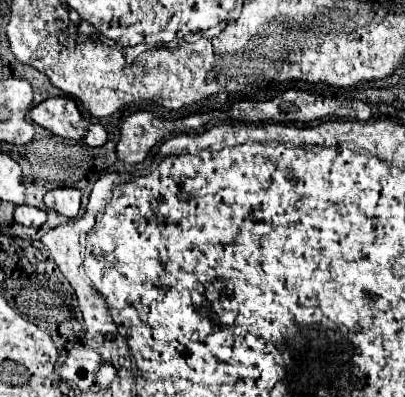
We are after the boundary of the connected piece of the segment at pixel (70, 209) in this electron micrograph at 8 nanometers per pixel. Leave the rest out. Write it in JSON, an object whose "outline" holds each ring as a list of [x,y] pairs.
{"outline":[[[59,187],[59,189],[51,189],[45,195],[45,205],[53,211],[57,211],[59,215],[65,215],[69,219],[77,217],[79,207],[81,207],[81,191],[73,189],[73,187]]]}

